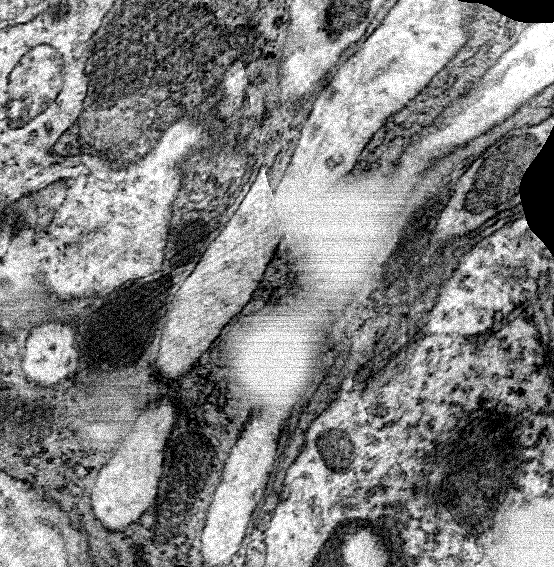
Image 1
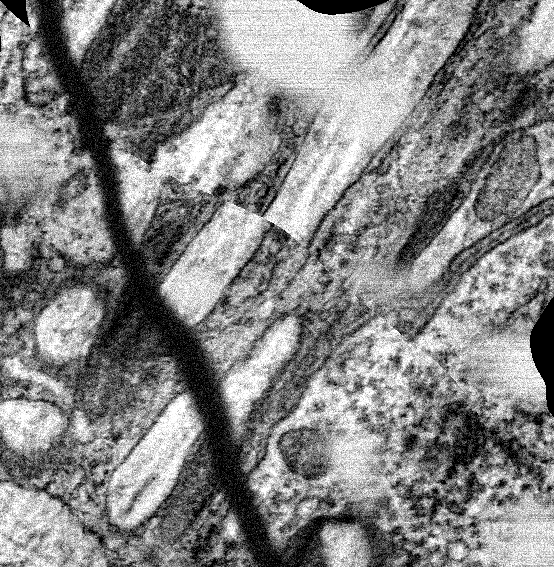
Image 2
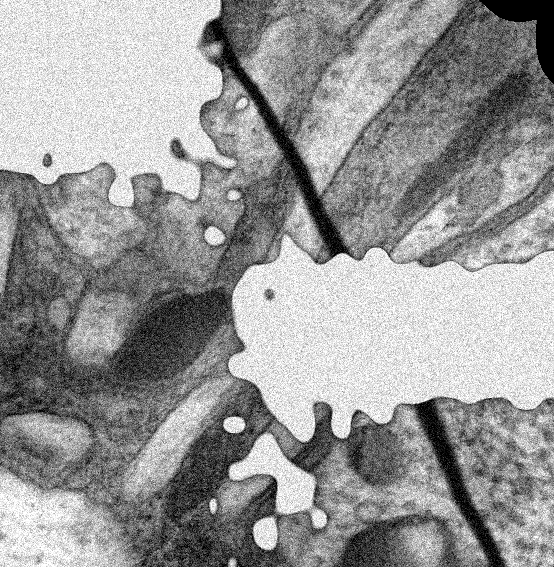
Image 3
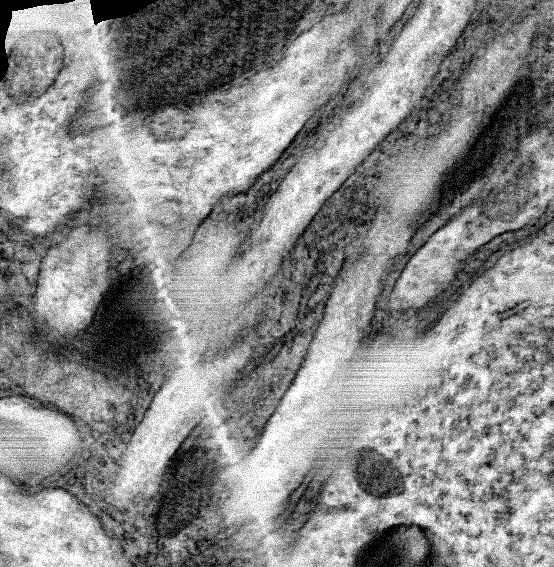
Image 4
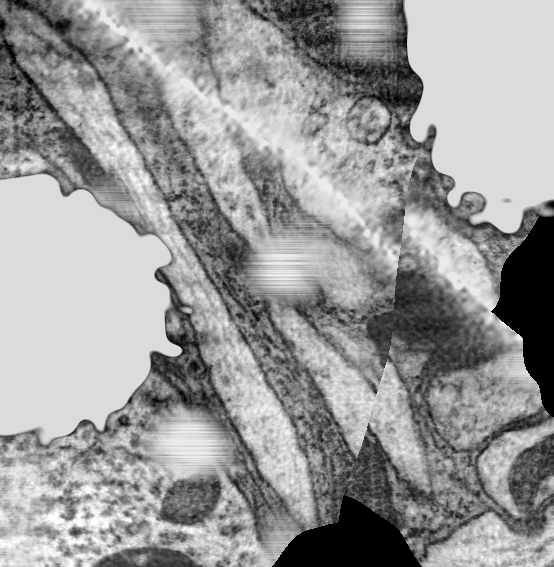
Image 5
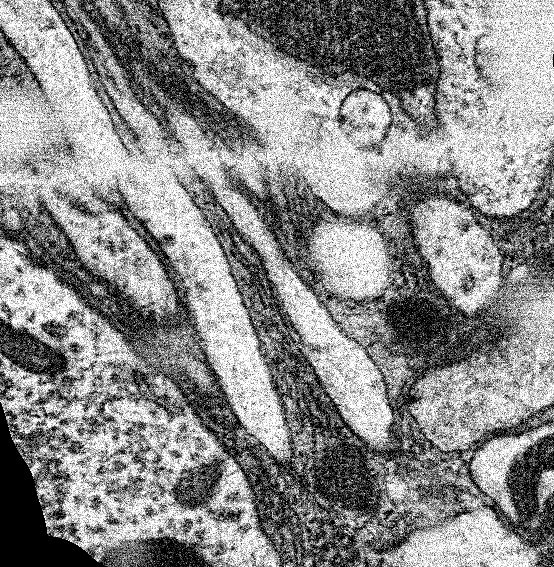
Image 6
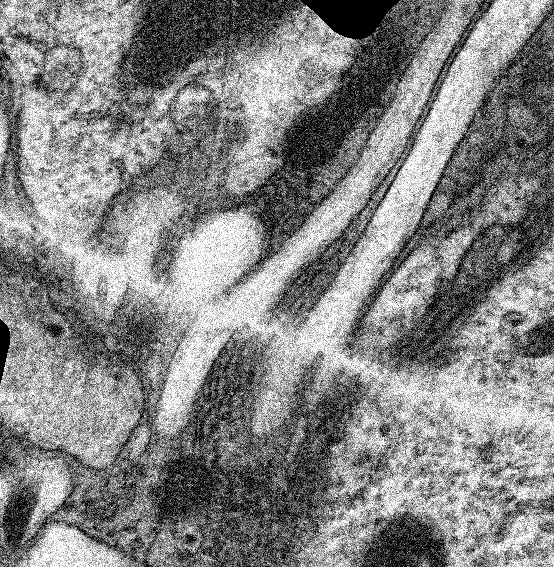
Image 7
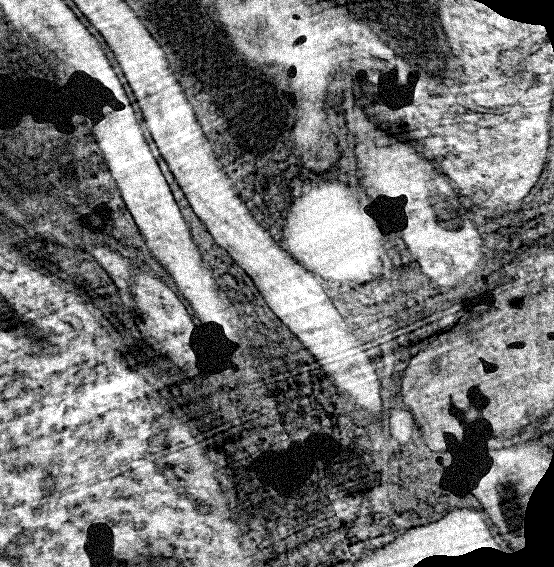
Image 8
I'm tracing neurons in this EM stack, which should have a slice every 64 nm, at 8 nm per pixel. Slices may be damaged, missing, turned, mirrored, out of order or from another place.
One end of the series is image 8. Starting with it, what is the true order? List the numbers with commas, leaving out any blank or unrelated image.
8, 7, 6, 5, 4, 3, 2, 1

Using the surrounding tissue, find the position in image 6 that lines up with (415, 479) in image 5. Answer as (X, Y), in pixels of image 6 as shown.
(401, 473)

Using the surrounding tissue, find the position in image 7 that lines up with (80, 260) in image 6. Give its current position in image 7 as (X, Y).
(453, 277)

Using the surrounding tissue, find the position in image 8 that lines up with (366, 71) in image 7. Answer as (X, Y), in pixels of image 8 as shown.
(196, 30)

